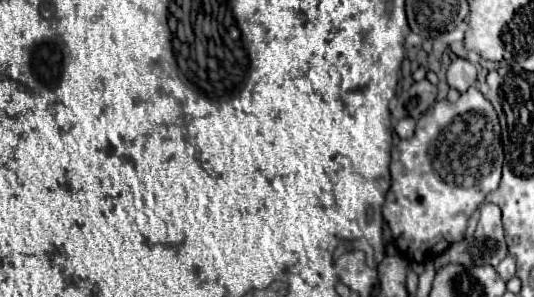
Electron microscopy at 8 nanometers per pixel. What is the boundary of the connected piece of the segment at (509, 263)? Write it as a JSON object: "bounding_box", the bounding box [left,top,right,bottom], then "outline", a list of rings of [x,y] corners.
{"bounding_box":[496,255,516,281],"outline":[[[508,255],[506,259],[500,261],[500,265],[496,267],[496,271],[498,271],[498,275],[500,275],[504,281],[510,281],[510,279],[516,275],[516,263],[514,263],[514,259]]]}

